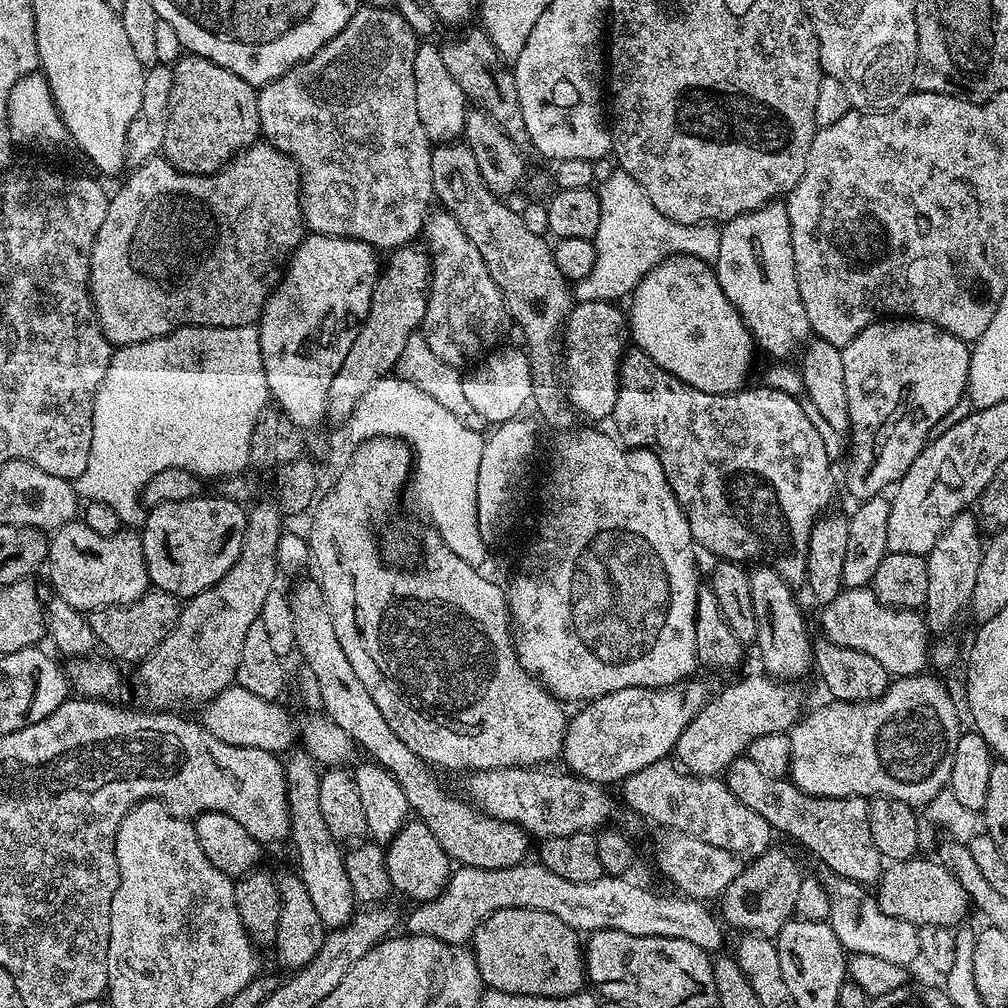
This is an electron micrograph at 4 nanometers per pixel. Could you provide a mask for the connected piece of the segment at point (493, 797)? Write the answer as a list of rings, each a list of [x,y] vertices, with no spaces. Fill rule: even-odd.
[[[532,766],[473,771],[468,780],[471,803],[483,815],[516,824],[525,833],[533,832],[539,838],[592,832],[608,824],[606,822],[612,816],[612,800],[601,785],[581,780],[575,774],[555,776],[552,772],[540,771],[544,770]]]

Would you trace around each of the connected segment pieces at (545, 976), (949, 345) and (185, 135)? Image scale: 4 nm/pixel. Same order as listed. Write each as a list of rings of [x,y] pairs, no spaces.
[[[507,908],[490,914],[472,932],[470,951],[476,959],[480,980],[494,992],[574,996],[586,984],[581,937],[562,918],[542,910]]]
[[[884,318],[868,324],[842,349],[842,374],[846,382],[848,426],[852,436],[848,488],[857,501],[881,495],[904,477],[914,458],[918,458],[925,448],[930,428],[965,396],[969,355],[970,348],[965,341],[930,322],[911,318]]]
[[[181,55],[171,67],[173,85],[170,88],[168,125],[162,149],[163,159],[178,171],[193,176],[207,176],[219,172],[233,157],[248,149],[251,144],[257,143],[261,135],[260,115],[256,105],[257,89],[242,78],[238,78],[230,70],[204,60],[200,56]]]

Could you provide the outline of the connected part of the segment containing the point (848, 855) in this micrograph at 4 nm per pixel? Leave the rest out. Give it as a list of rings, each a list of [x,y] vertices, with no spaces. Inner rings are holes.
[[[747,756],[735,759],[730,766],[725,769],[724,781],[736,798],[744,806],[749,806],[777,833],[785,832],[788,836],[793,836],[804,848],[809,848],[822,863],[828,867],[829,873],[842,876],[845,880],[853,880],[856,884],[872,886],[879,881],[882,875],[882,857],[874,839],[870,836],[870,824],[867,822],[869,801],[863,796],[811,796],[801,792],[791,779],[777,778],[770,774],[765,774]]]

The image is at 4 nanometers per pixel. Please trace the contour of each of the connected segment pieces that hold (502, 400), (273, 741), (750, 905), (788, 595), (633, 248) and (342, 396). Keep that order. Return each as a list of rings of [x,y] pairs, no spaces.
[[[497,347],[487,353],[479,363],[463,373],[462,391],[466,393],[466,399],[470,401],[474,414],[478,414],[485,425],[488,423],[499,426],[507,420],[517,419],[521,415],[520,411],[527,406],[528,400],[533,399],[531,359],[523,347],[504,347]]]
[[[233,686],[207,701],[208,713],[202,717],[202,723],[207,732],[214,734],[214,738],[227,744],[284,754],[296,740],[296,724],[282,705],[274,700],[258,698],[258,694],[250,694],[250,690],[245,688]]]
[[[773,846],[767,852],[755,857],[749,864],[745,865],[738,878],[734,880],[723,892],[719,899],[720,904],[719,915],[723,923],[742,930],[741,933],[766,936],[775,938],[786,924],[793,919],[796,911],[796,903],[798,902],[798,886],[802,879],[802,873],[784,852],[779,852],[779,847]]]
[[[756,566],[751,569],[748,596],[752,599],[752,620],[756,623],[756,644],[760,647],[763,671],[775,681],[800,680],[814,668],[814,640],[808,637],[804,616],[793,589],[773,568]]]
[[[613,170],[604,180],[604,185],[599,185],[600,205],[602,206],[602,222],[598,222],[595,246],[596,257],[594,268],[586,278],[575,281],[574,296],[579,302],[594,302],[595,300],[606,300],[609,302],[620,302],[620,299],[631,297],[635,292],[638,282],[655,268],[661,260],[670,256],[697,256],[699,260],[714,262],[718,258],[718,246],[720,245],[720,228],[715,223],[705,222],[703,224],[676,224],[670,218],[658,214],[654,210],[654,202],[646,198],[646,190],[630,178],[630,174],[619,170]]]
[[[405,246],[393,248],[387,253],[388,264],[386,260],[380,275],[376,277],[370,310],[358,330],[358,338],[354,338],[354,346],[350,346],[338,374],[334,374],[334,382],[330,382],[326,411],[328,420],[348,420],[358,400],[370,390],[372,384],[387,377],[399,365],[406,342],[423,325],[430,260],[423,251],[415,252],[414,249]]]

